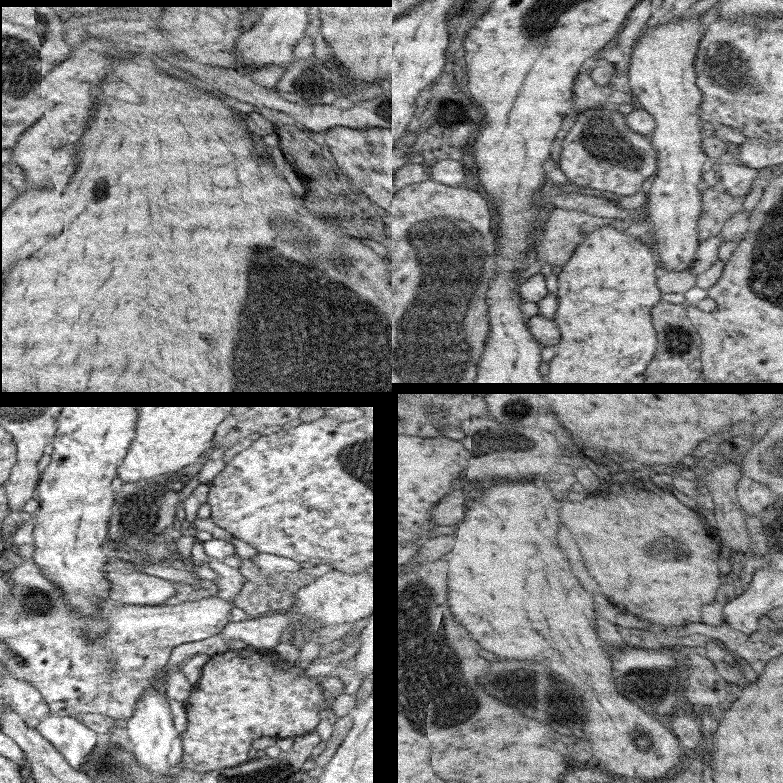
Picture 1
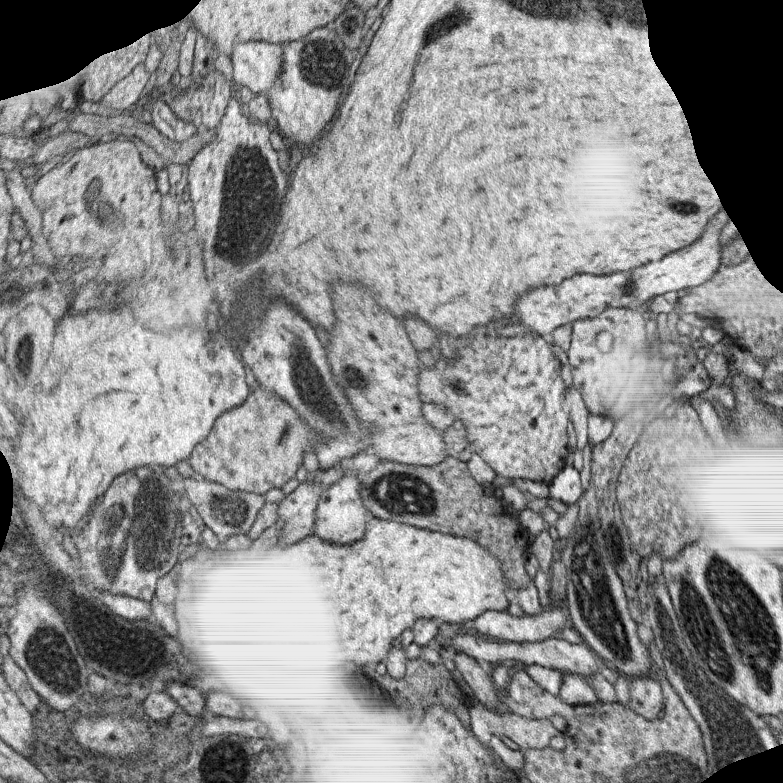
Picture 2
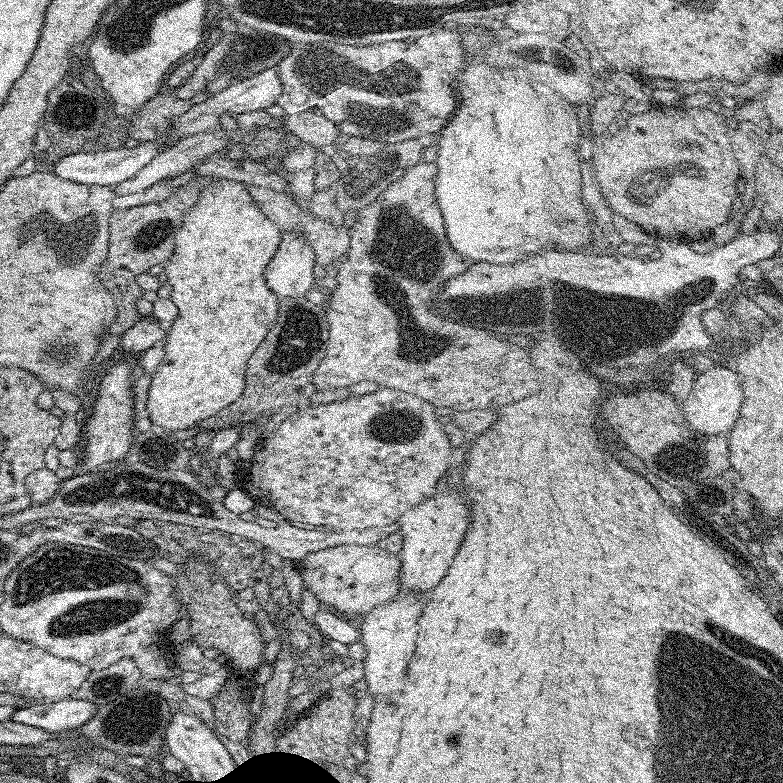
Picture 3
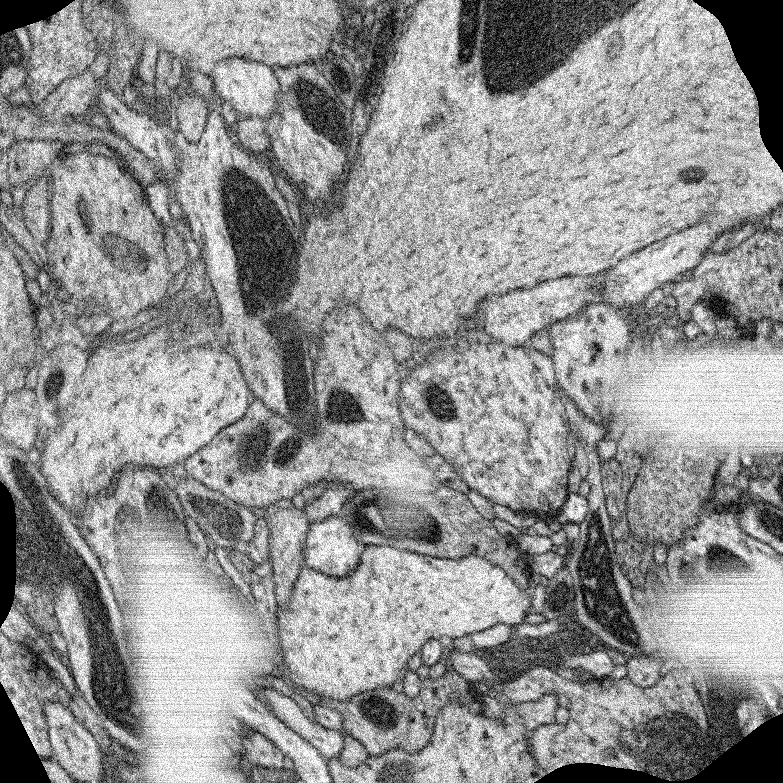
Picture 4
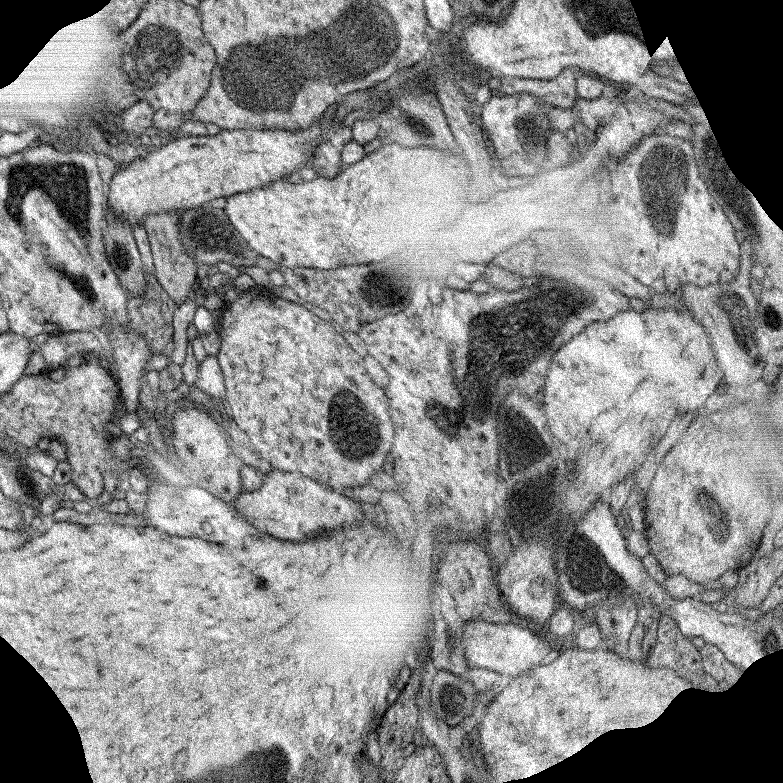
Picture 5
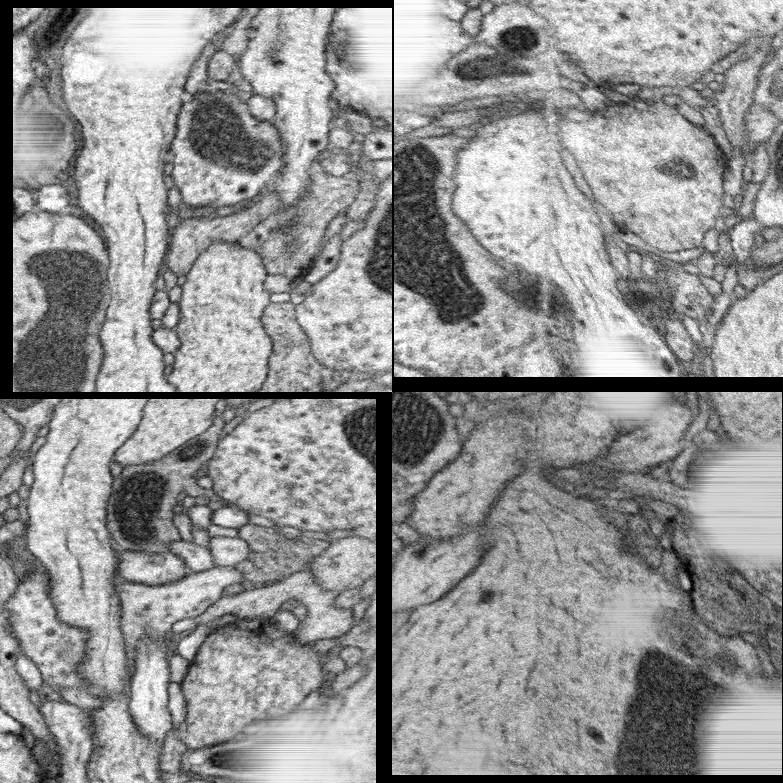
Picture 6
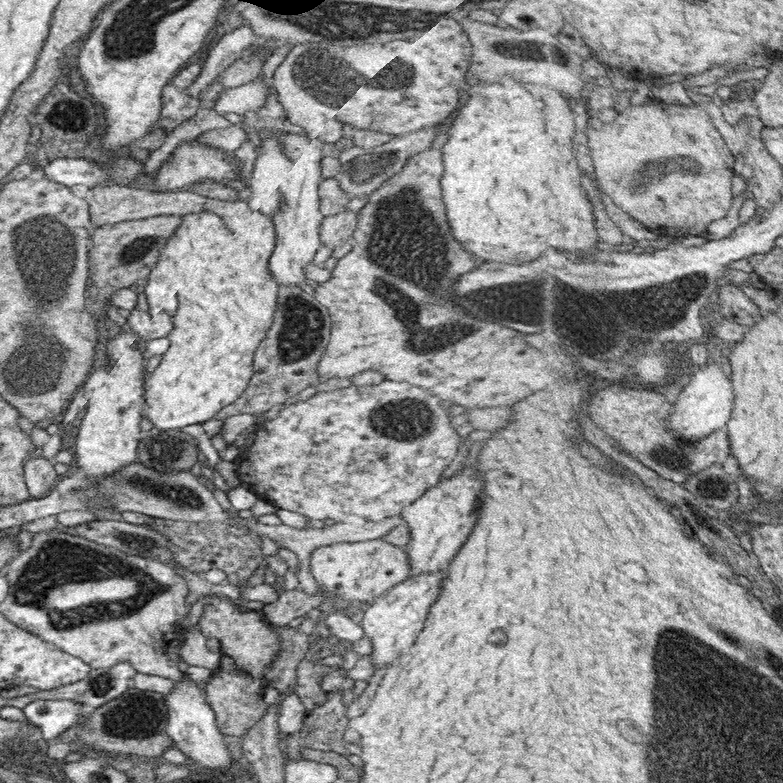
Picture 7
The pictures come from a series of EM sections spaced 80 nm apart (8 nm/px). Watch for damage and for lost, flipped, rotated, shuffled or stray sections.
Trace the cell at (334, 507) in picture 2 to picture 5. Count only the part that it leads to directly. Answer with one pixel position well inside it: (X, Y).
(483, 230)

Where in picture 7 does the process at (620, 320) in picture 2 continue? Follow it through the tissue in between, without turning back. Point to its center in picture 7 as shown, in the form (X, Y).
(359, 572)

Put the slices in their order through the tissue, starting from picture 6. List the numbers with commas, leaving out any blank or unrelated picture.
6, 1, 5, 7, 3, 4, 2

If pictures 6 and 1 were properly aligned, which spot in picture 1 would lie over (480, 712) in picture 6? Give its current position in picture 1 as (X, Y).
(89, 319)

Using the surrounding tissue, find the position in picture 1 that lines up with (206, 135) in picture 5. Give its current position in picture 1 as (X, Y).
(50, 458)

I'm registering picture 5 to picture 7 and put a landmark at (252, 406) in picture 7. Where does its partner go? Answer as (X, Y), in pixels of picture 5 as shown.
(290, 282)

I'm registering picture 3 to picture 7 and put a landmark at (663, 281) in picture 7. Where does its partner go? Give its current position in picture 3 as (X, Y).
(662, 285)

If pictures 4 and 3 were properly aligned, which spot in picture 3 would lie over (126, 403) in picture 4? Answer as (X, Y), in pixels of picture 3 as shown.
(514, 127)

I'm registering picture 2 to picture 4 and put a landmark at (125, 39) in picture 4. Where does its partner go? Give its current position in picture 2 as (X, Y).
(171, 42)

